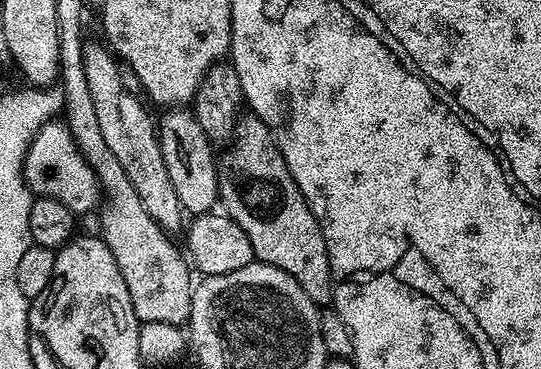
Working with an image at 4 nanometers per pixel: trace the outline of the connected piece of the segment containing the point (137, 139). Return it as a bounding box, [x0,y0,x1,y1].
[83,43,183,231]

